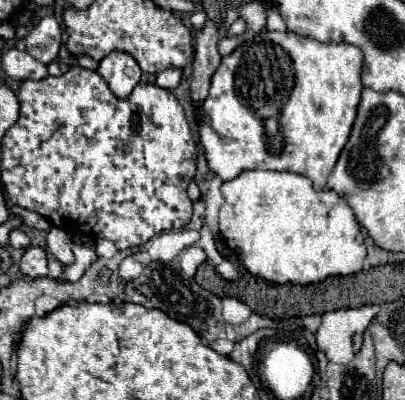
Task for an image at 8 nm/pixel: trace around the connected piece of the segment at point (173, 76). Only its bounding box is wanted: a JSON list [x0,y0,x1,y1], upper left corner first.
[155,68,181,90]

